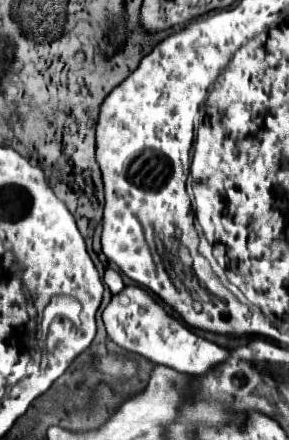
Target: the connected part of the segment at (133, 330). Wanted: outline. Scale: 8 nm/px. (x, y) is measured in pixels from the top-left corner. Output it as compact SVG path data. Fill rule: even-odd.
M128 285L120 293L112 295L112 301L102 313L108 337L130 353L148 357L152 363L176 369L188 375L204 375L216 365L228 359L228 351L204 337L192 333L180 319L170 315L162 303L158 303L146 289Z

